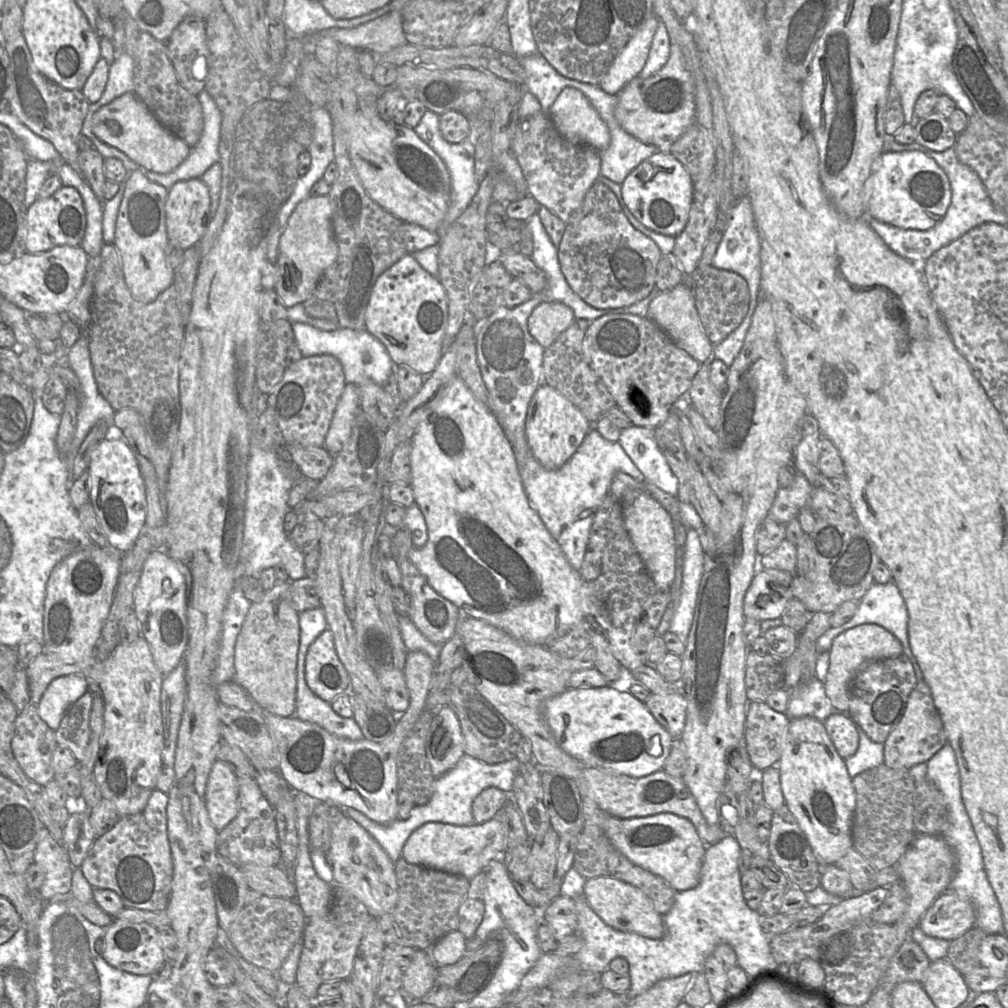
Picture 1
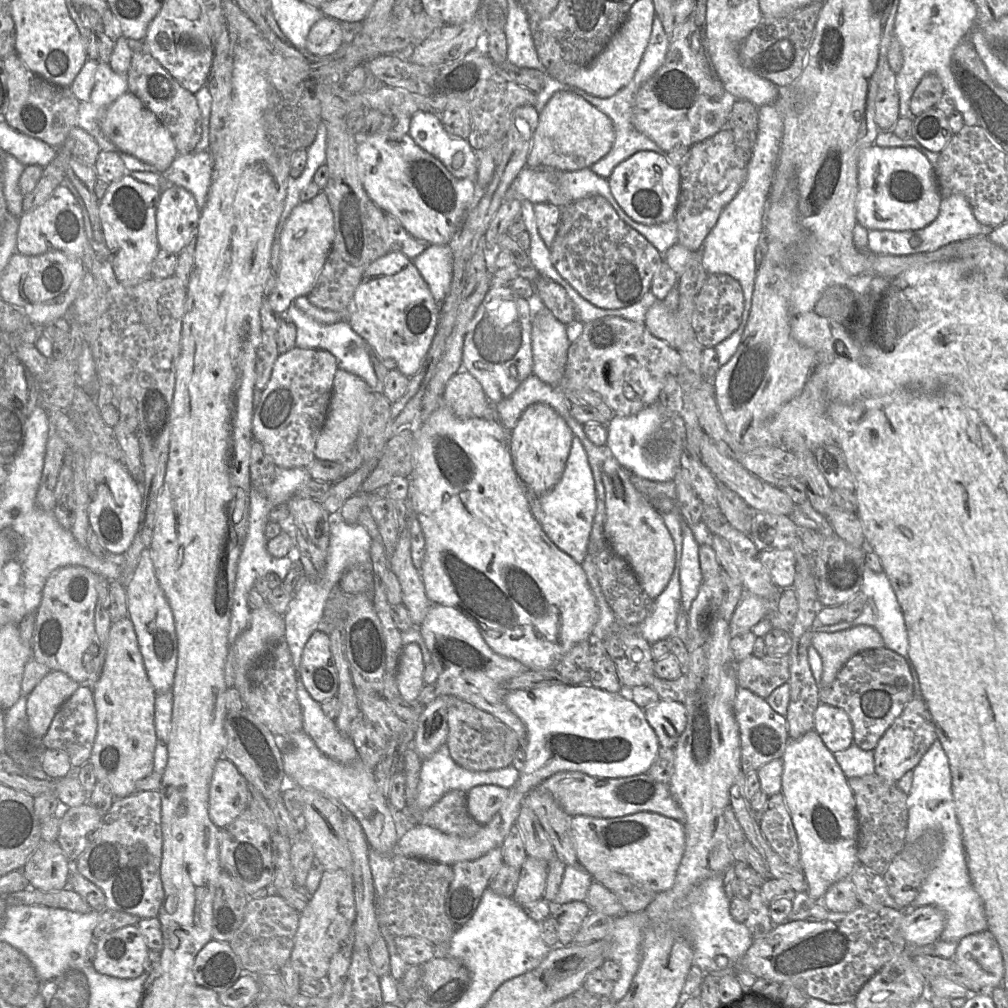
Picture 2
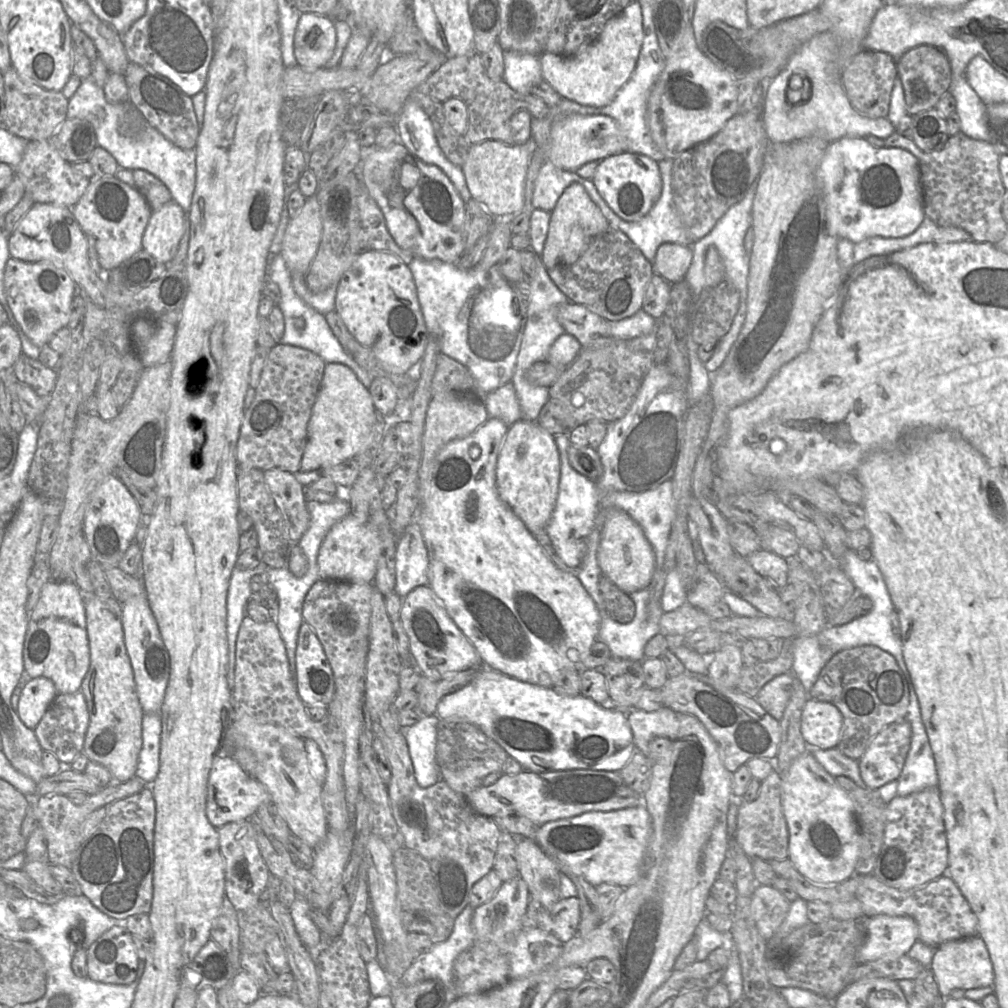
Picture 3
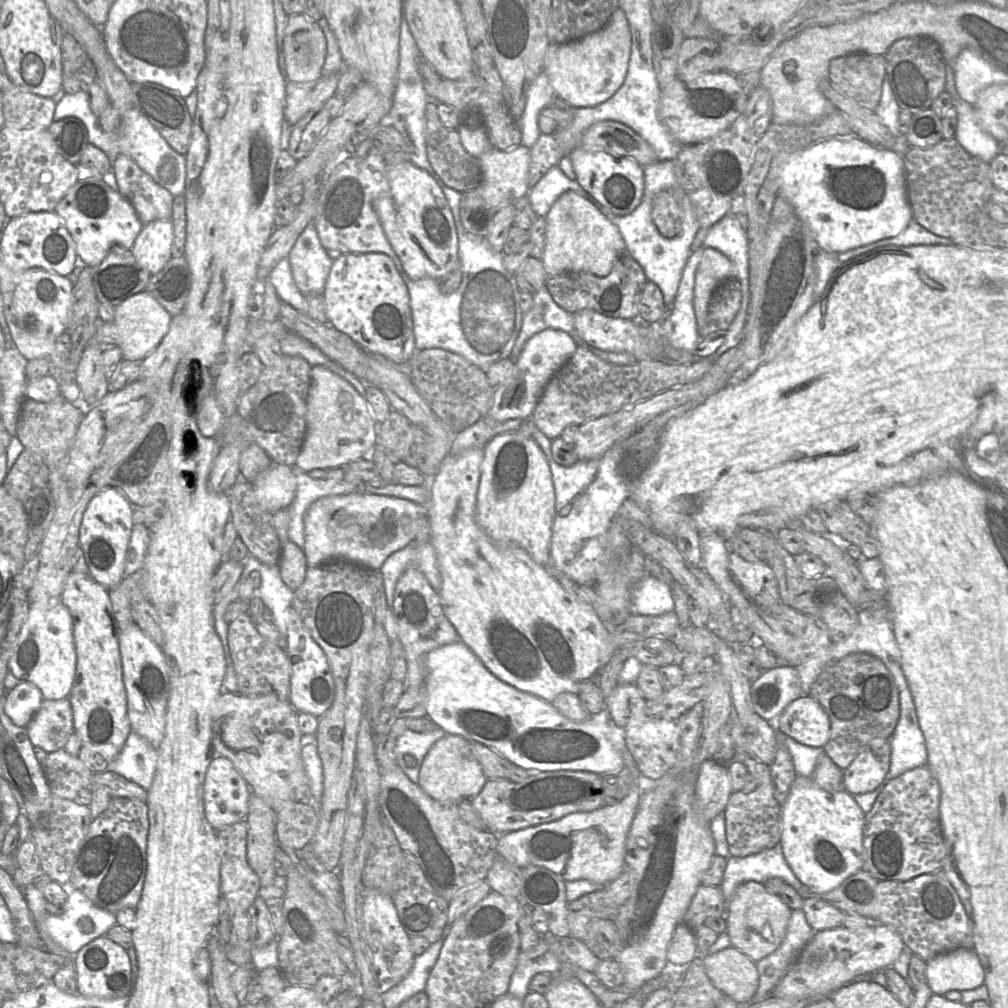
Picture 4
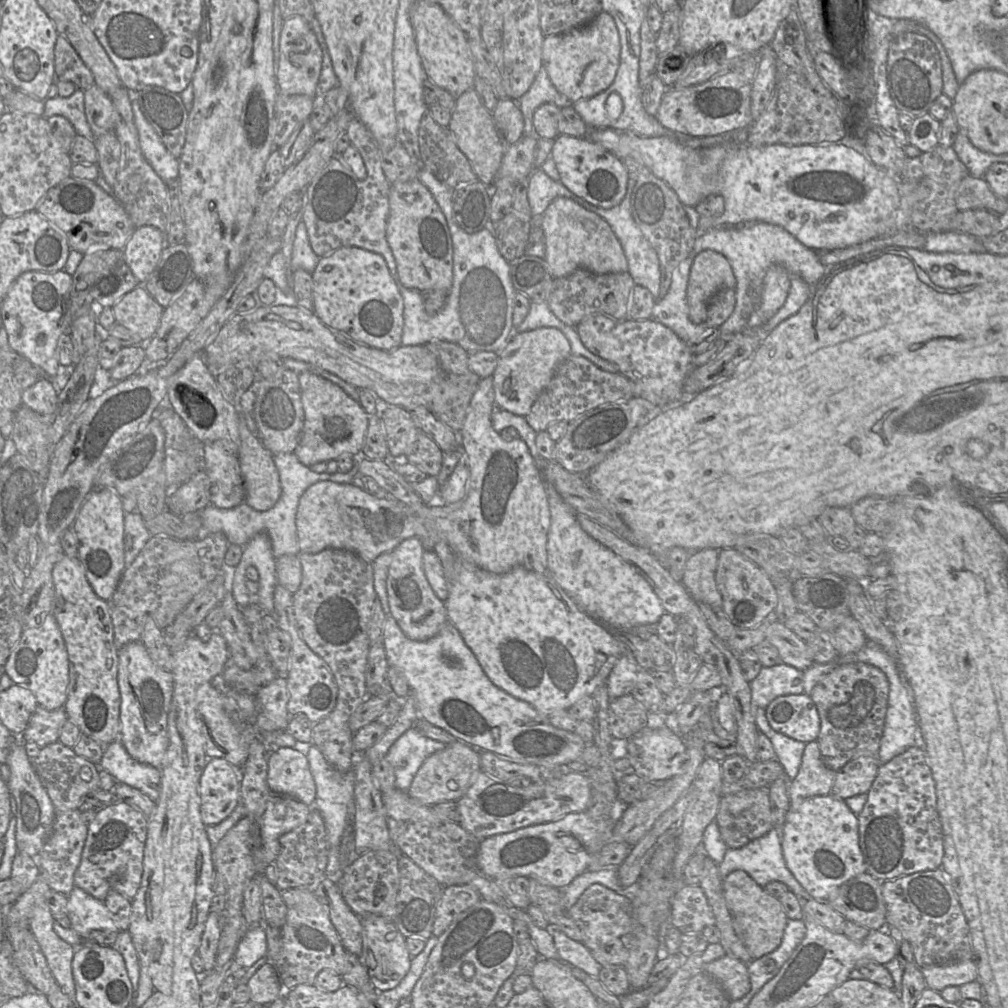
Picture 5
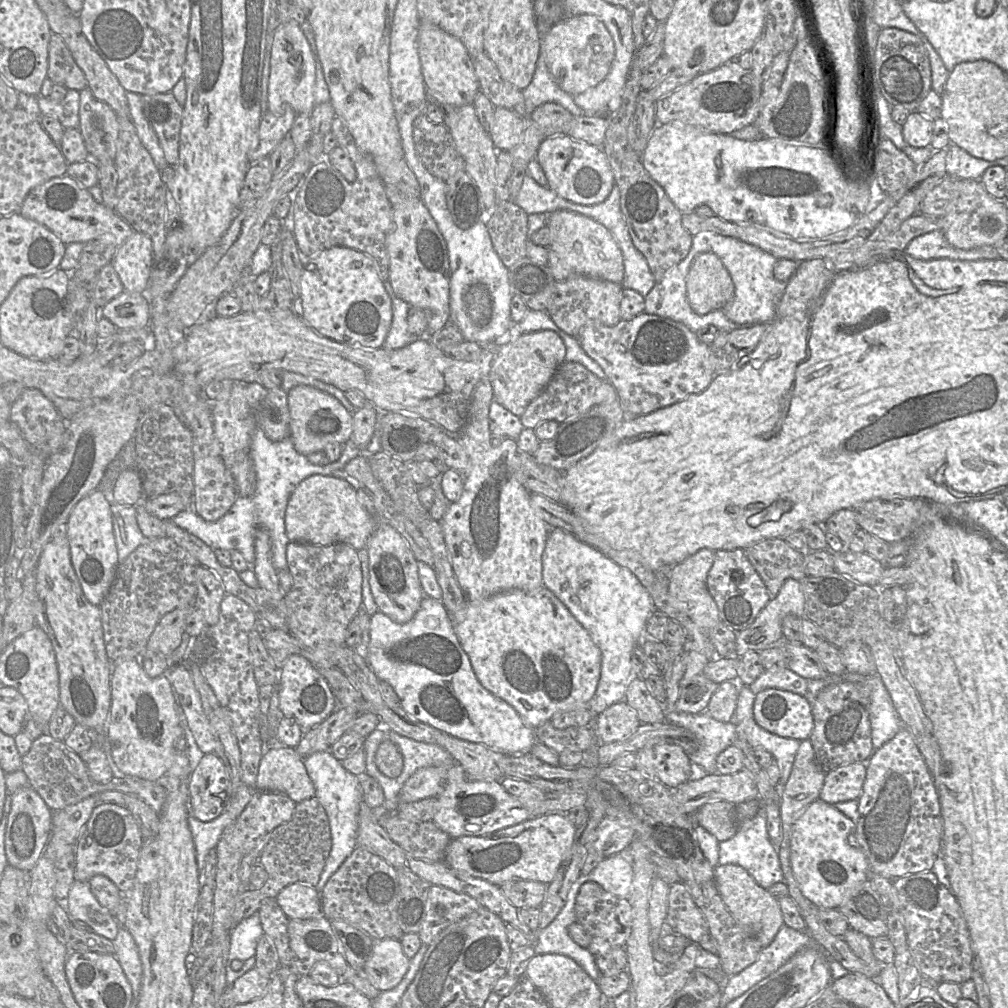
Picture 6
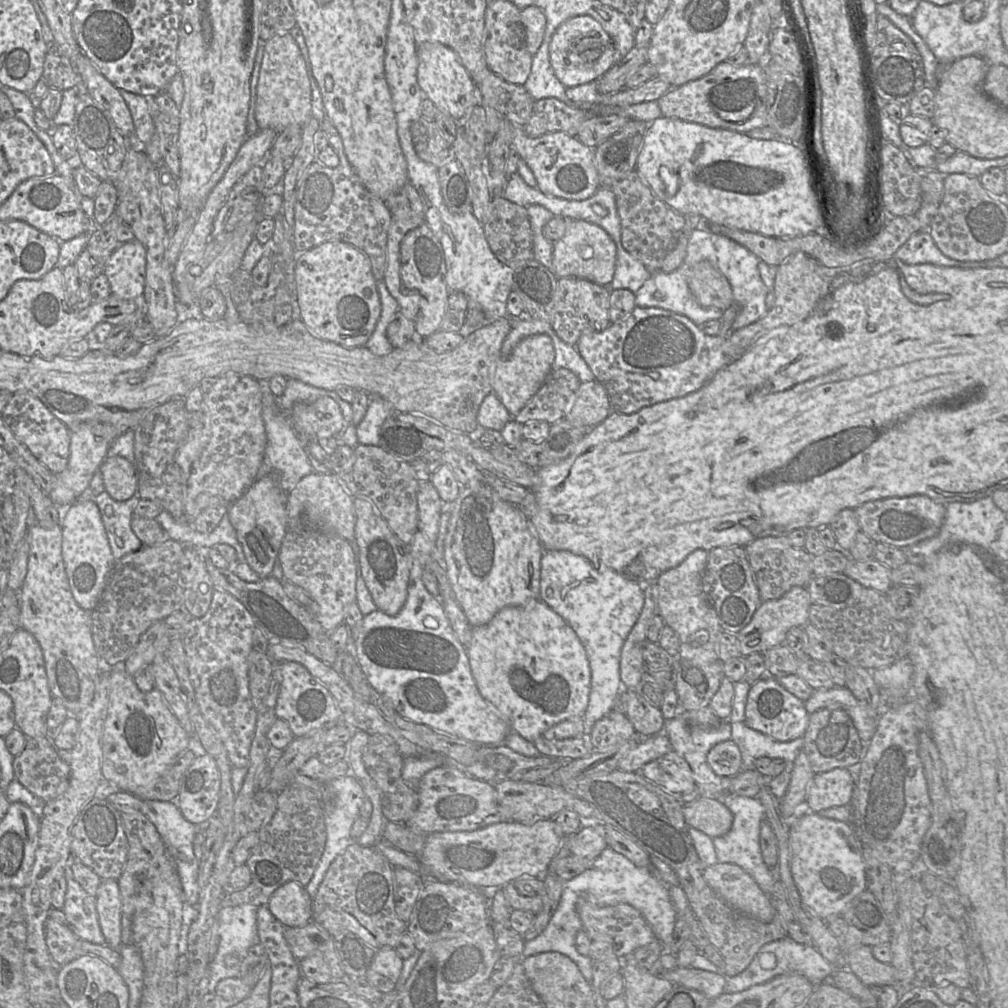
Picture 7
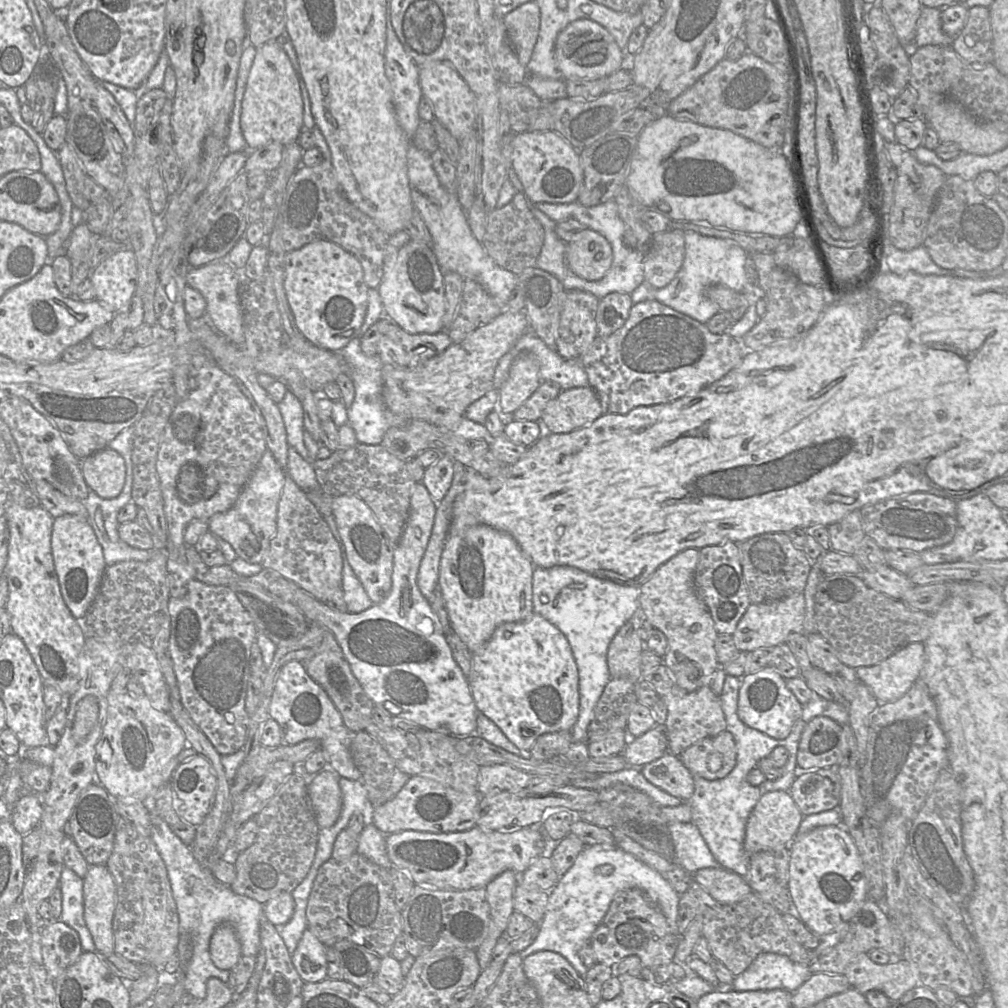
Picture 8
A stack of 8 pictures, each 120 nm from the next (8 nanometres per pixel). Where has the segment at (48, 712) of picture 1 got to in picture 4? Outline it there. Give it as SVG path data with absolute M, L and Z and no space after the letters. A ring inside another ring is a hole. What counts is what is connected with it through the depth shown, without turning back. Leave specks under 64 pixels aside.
M21 682L5 694L4 711L19 727L27 727L43 701L40 689L30 682Z

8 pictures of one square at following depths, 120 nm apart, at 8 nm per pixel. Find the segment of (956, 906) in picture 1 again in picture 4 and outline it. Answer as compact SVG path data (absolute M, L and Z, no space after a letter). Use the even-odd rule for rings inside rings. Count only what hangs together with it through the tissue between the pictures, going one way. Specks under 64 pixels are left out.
M879 921L861 930L849 930L844 926L814 932L785 975L771 993L778 998L812 998L831 996L837 989L862 975L871 975L892 967L904 950L899 933Z

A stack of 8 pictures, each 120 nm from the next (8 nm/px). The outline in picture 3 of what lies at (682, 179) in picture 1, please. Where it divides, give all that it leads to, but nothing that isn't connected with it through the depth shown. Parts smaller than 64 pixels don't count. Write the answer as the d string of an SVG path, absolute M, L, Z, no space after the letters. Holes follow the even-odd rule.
M627 151L602 159L592 181L607 205L626 221L645 216L659 198L662 188L658 162L644 154Z

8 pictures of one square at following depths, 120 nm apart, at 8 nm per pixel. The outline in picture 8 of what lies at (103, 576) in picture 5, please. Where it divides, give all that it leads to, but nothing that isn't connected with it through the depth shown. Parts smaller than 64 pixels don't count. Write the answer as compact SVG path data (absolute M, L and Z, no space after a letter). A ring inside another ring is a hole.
M63 515L54 520L51 548L62 597L75 619L85 618L107 568L103 548L88 519Z

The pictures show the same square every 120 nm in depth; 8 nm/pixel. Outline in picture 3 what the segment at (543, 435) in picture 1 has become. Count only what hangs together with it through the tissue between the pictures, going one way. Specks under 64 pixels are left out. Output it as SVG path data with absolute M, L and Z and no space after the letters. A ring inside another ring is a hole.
M519 419L508 427L501 445L495 472L496 488L502 501L535 535L543 530L551 519L558 495L560 479L560 455L554 436L536 421Z

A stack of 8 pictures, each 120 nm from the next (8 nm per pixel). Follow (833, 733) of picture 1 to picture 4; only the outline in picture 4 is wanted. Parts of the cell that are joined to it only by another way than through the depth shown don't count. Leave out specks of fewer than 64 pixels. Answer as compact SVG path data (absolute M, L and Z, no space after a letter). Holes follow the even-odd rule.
M810 694L792 701L777 719L778 728L798 742L823 748L830 737L830 718Z

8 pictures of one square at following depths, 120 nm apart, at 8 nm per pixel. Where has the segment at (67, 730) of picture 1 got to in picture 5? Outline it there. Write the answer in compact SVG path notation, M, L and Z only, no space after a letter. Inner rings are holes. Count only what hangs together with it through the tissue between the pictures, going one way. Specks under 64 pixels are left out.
M37 706L21 737L24 741L35 742L40 747L57 742L61 728L67 719L68 716L63 707L48 710Z

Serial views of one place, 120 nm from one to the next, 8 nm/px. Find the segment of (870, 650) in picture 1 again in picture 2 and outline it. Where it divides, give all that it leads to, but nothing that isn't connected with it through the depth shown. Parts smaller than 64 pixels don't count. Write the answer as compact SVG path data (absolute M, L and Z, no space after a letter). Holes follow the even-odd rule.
M858 625L835 632L813 632L811 646L822 659L823 673L821 688L826 688L835 680L844 664L855 654L869 649L883 648L881 634L873 627Z

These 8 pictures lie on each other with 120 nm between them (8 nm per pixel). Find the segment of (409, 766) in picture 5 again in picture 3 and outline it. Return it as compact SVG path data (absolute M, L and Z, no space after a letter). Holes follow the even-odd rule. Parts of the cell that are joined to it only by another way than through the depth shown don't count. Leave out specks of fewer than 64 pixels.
M436 715L421 716L415 725L401 729L408 745L415 778L422 788L442 780L436 760L439 720Z

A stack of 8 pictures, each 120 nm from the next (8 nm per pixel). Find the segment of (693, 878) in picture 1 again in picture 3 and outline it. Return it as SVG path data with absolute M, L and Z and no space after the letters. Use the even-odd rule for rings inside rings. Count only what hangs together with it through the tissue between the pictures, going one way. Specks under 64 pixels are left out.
M637 806L637 807L623 808L620 810L614 810L610 812L591 811L570 818L563 818L563 819L549 821L539 826L534 840L548 856L550 856L552 859L556 861L558 865L565 866L570 873L583 878L593 886L596 887L600 884L611 883L611 884L621 886L623 888L627 888L633 885L639 878L640 868L651 835L651 830L652 830L652 822L648 811L644 806Z

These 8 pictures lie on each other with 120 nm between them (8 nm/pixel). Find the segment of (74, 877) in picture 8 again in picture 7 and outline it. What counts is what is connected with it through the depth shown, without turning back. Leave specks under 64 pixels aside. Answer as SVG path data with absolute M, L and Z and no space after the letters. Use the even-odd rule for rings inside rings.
M67 879L63 911L76 936L91 943L105 944L95 897L88 894L74 879Z

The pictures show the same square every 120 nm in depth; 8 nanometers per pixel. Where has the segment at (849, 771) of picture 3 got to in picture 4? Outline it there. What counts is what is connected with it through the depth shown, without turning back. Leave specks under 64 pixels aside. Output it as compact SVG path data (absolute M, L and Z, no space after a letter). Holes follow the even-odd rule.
M776 720L775 724L772 724L772 727L774 728L774 730L776 732L777 745L784 744L786 746L786 748L788 749L788 751L790 752L793 763L794 763L794 767L796 770L796 774L801 775L801 776L810 776L811 777L814 772L814 769L815 769L815 766L817 763L817 759L818 759L819 755L824 752L824 749L821 747L813 747L813 746L808 746L808 745L802 744L802 743L798 742L797 740L795 740L794 738L786 735L778 728L777 720Z

